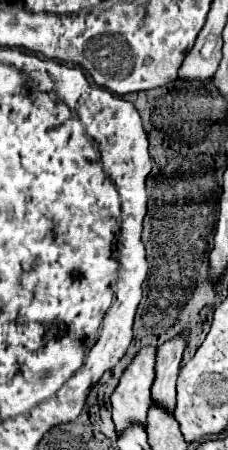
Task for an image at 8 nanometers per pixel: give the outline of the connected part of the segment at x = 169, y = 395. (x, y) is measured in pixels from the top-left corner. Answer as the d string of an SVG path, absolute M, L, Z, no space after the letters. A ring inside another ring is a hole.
M182 335L178 339L170 339L168 343L160 345L156 351L152 399L158 407L162 407L168 413L174 413L176 407L176 379L178 379L184 345L186 339Z

